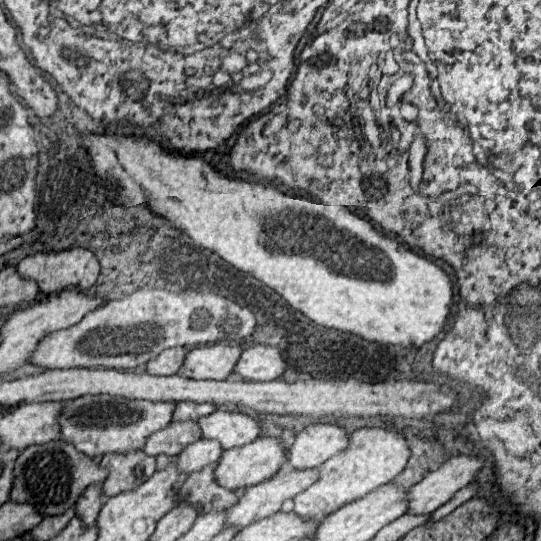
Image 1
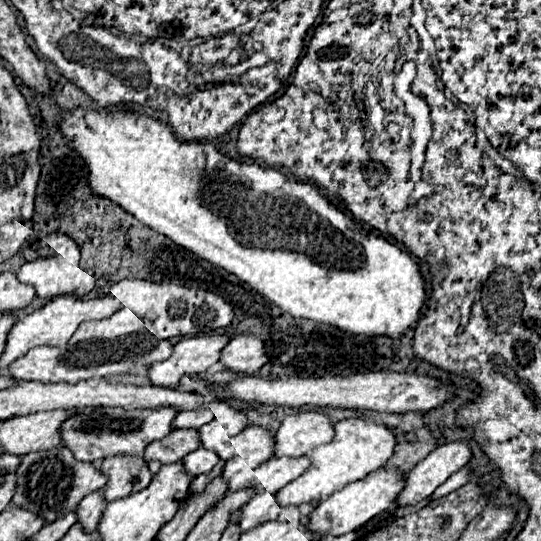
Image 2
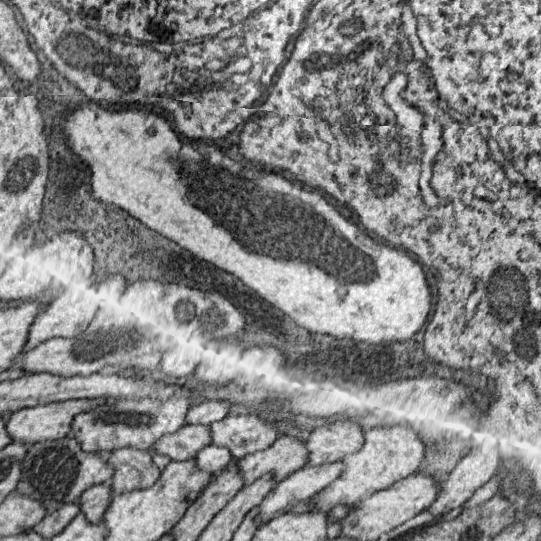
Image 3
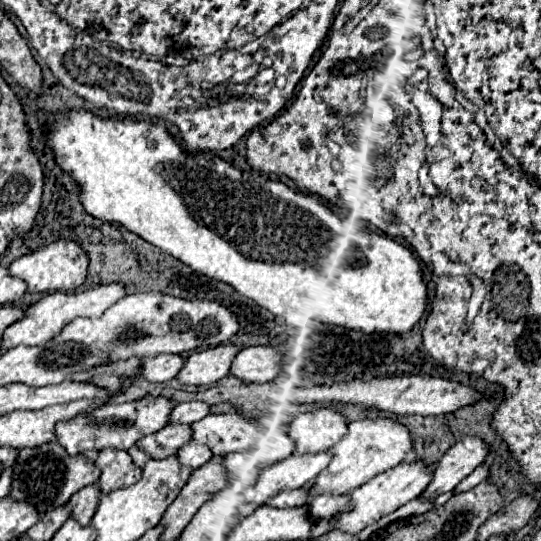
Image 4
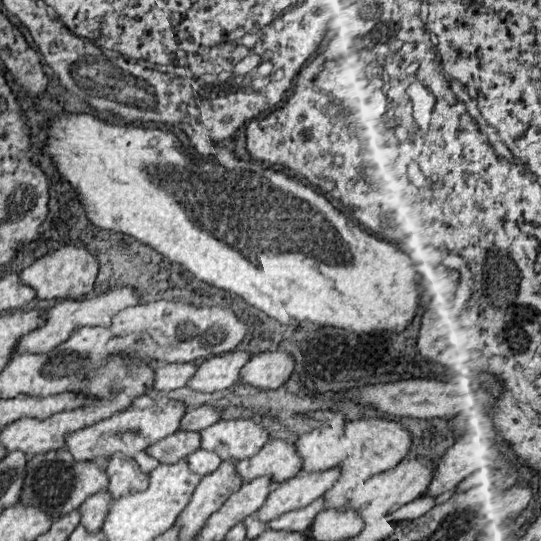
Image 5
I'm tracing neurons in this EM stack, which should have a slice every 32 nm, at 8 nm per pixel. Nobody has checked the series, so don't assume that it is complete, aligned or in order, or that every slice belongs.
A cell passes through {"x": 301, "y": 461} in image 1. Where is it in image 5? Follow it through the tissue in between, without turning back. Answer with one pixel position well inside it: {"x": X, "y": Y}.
{"x": 326, "y": 448}

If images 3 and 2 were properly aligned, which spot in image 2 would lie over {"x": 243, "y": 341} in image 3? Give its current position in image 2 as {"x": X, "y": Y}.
{"x": 231, "y": 330}

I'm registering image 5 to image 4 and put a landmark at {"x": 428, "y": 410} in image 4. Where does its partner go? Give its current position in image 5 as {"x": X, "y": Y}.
{"x": 423, "y": 413}

